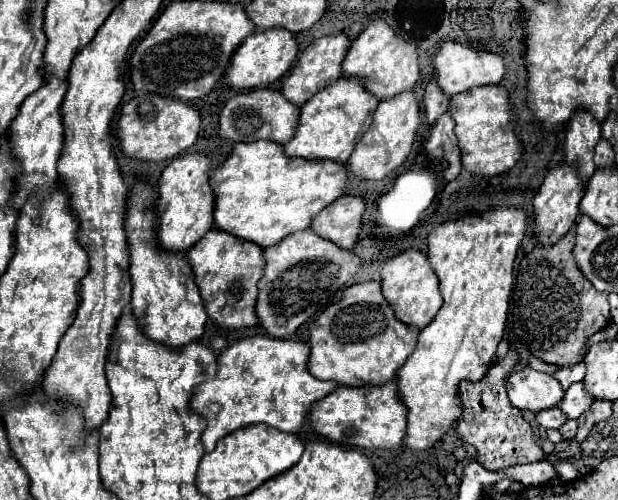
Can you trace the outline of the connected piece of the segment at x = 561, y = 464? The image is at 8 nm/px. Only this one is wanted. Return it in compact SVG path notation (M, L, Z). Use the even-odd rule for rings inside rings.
M572 459L557 460L553 463L553 467L556 470L559 478L564 482L572 482L579 476L579 470Z

